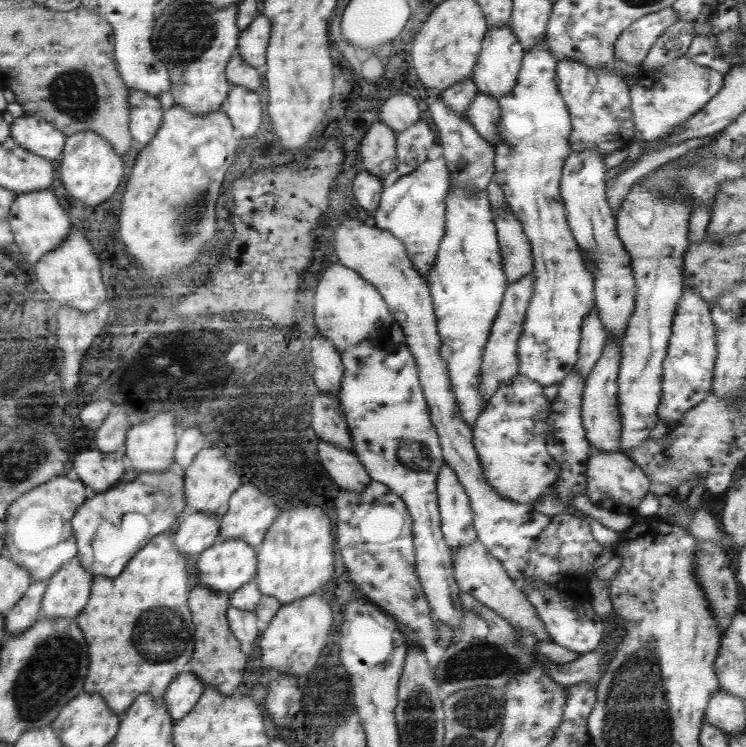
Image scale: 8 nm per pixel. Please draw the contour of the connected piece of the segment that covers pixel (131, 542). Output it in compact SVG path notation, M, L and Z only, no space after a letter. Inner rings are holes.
M172 462L172 466L164 472L140 472L130 466L124 472L124 476L106 492L96 492L94 498L84 500L72 516L71 525L76 538L78 549L78 562L84 570L98 576L116 578L124 570L128 561L138 552L152 537L166 533L180 522L182 515L189 510L184 499L184 474L180 464Z

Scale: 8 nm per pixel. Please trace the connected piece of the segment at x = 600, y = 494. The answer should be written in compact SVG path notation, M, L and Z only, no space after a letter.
M589 446L586 492L590 502L599 508L606 508L618 514L635 514L640 500L648 493L650 477L644 473L640 465L634 463L622 451L602 451L602 449Z

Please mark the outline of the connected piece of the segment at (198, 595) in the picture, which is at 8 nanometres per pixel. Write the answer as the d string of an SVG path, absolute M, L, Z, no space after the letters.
M198 584L188 592L188 606L195 624L195 644L189 671L202 685L216 688L222 696L232 696L236 687L243 682L249 654L229 628L226 614L229 594L214 592L208 586Z

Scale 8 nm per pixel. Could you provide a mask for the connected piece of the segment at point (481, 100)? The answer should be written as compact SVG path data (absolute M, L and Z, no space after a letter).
M478 91L466 109L466 117L492 146L498 143L499 99Z

